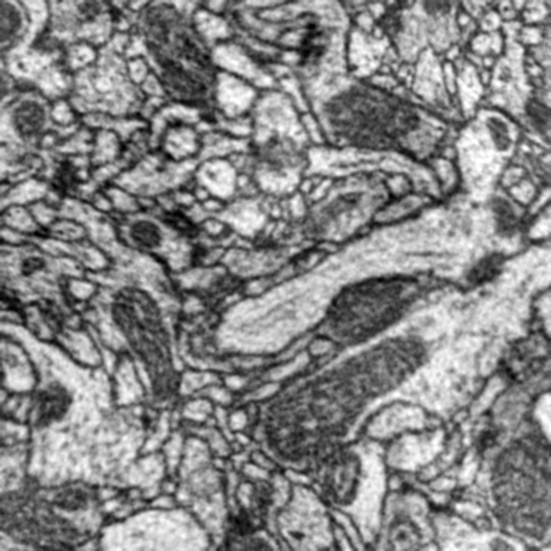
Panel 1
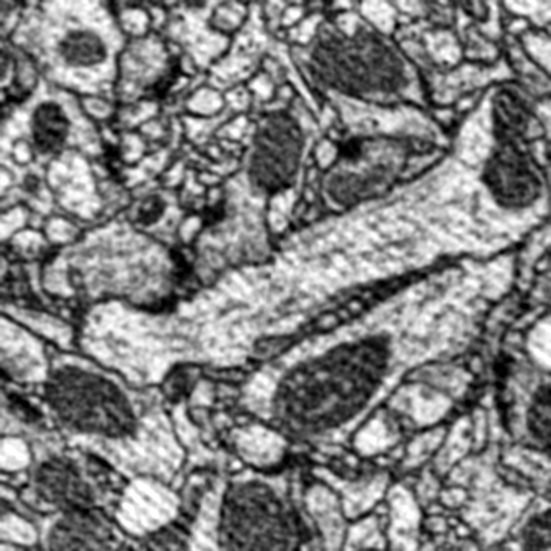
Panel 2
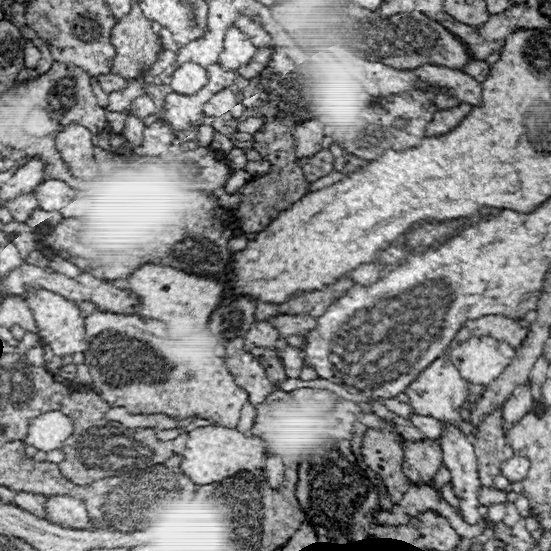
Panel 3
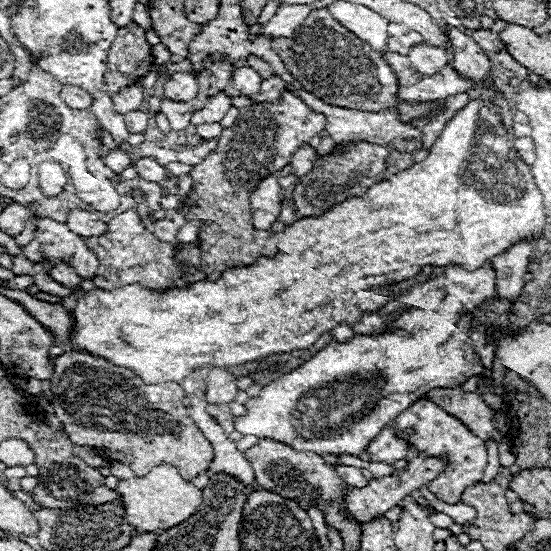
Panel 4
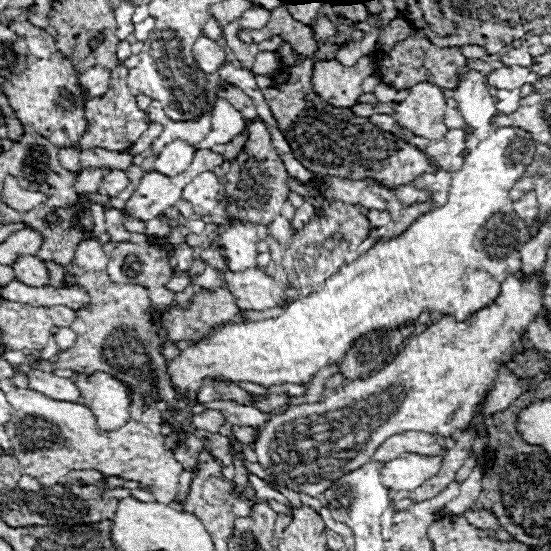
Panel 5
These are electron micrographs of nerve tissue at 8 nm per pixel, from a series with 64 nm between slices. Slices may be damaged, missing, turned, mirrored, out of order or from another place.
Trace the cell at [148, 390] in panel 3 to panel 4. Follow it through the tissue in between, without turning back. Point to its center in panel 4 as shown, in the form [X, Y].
[145, 426]

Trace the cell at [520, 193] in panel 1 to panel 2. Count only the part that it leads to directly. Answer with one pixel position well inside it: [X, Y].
[539, 149]

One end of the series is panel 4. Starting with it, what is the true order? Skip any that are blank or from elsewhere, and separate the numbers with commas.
4, 2, 3, 5, 1

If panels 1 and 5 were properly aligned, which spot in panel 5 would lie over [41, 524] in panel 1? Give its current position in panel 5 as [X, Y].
[63, 502]

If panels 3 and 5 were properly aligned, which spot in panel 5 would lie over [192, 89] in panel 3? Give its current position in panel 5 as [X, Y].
[175, 165]

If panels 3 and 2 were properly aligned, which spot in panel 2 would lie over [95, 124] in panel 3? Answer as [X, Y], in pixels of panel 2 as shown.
[89, 152]

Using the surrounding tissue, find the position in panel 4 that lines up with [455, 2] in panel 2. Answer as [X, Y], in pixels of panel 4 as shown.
[442, 8]

